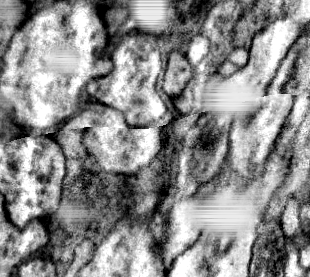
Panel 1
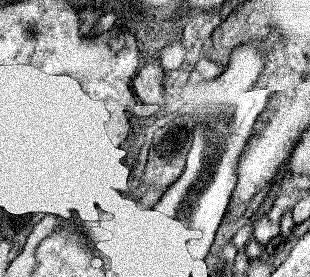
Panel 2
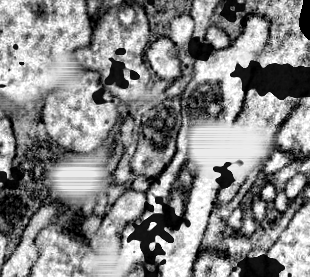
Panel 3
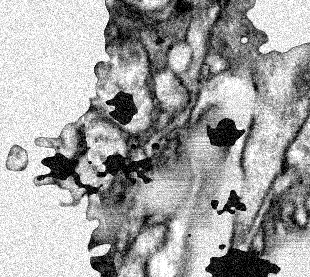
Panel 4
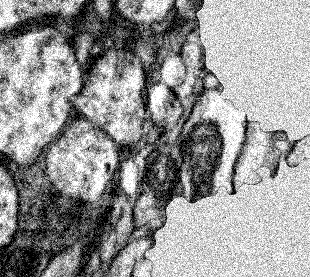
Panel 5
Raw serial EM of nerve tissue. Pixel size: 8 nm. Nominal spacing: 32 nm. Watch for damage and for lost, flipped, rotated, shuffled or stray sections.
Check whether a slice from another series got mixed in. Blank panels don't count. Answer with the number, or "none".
none

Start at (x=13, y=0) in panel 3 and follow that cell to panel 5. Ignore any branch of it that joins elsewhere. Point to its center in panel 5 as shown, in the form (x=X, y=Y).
(x=26, y=88)

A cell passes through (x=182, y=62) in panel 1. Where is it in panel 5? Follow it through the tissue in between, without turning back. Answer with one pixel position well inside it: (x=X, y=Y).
(x=166, y=110)

